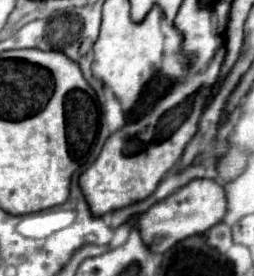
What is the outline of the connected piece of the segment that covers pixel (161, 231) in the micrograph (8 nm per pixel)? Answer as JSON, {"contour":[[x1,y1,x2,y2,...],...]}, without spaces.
{"contour":[[194,179,186,187,166,197,164,201,152,205,136,221,140,223,140,233,144,235,144,243,148,243,150,251,166,253,182,239,188,239,192,235,204,235,210,227,222,221,224,213,226,213,226,195,222,185,218,185,214,179]]}

